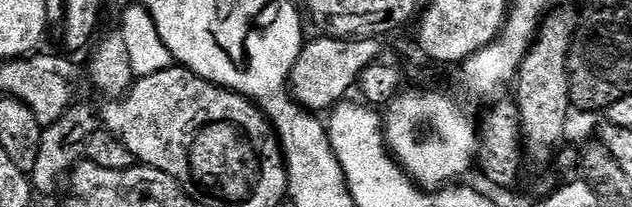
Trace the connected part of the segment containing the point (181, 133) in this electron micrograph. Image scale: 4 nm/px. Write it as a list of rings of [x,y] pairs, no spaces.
[[[181,66],[137,77],[118,103],[122,104],[115,108],[110,104],[103,106],[102,120],[106,124],[114,120],[114,125],[106,125],[110,135],[117,138],[134,155],[135,161],[143,165],[150,160],[150,148],[170,148],[170,144],[174,144],[174,152],[180,158],[185,157],[195,136],[190,128],[197,133],[194,124],[204,127],[202,120],[206,122],[206,116],[234,116],[234,125],[254,142],[268,132],[267,121],[254,101],[233,92],[231,88],[212,84]]]

